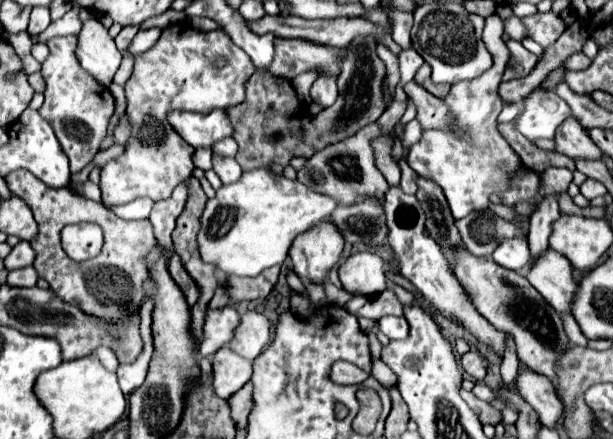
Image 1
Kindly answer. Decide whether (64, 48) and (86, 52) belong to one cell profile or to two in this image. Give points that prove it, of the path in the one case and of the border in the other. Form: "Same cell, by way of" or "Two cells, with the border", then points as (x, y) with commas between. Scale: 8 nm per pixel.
Two cells, with the border (77, 36), (78, 41), (75, 55), (80, 66), (100, 84), (108, 87)

